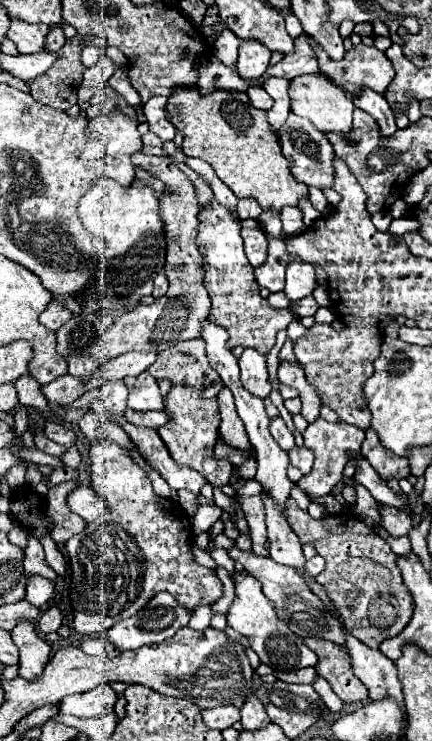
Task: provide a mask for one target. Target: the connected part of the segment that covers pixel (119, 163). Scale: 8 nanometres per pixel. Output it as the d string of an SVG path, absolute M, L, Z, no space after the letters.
M115 110L105 116L97 116L91 120L87 118L87 138L97 142L99 148L103 150L103 168L101 168L99 178L106 176L119 182L121 186L131 186L131 182L135 180L135 168L129 158L133 152L139 152L143 146L141 136L137 132L137 124L133 120L129 120L125 114L121 114L119 110Z

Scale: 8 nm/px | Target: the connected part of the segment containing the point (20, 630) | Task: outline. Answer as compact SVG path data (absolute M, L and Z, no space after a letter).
M19 622L19 626L11 630L11 636L19 648L19 676L25 680L39 680L49 662L49 644L39 636L33 622Z

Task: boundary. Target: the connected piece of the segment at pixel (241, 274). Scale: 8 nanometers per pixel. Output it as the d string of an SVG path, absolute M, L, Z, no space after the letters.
M213 202L211 208L203 208L199 212L199 218L201 224L197 234L197 246L205 262L205 288L213 302L209 320L215 322L217 326L223 326L229 332L227 340L229 348L235 346L253 348L265 356L273 348L277 332L285 330L295 316L289 308L273 308L267 304L265 298L261 298L259 286L253 276L253 266L249 264L243 252L239 220L219 202Z

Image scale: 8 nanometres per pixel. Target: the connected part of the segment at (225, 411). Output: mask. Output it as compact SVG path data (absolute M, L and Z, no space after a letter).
M223 386L223 390L217 396L219 402L219 416L221 416L221 426L219 426L219 434L221 438L235 448L243 448L249 446L249 438L247 432L243 430L243 422L235 412L235 402L233 402L233 394L227 386Z

